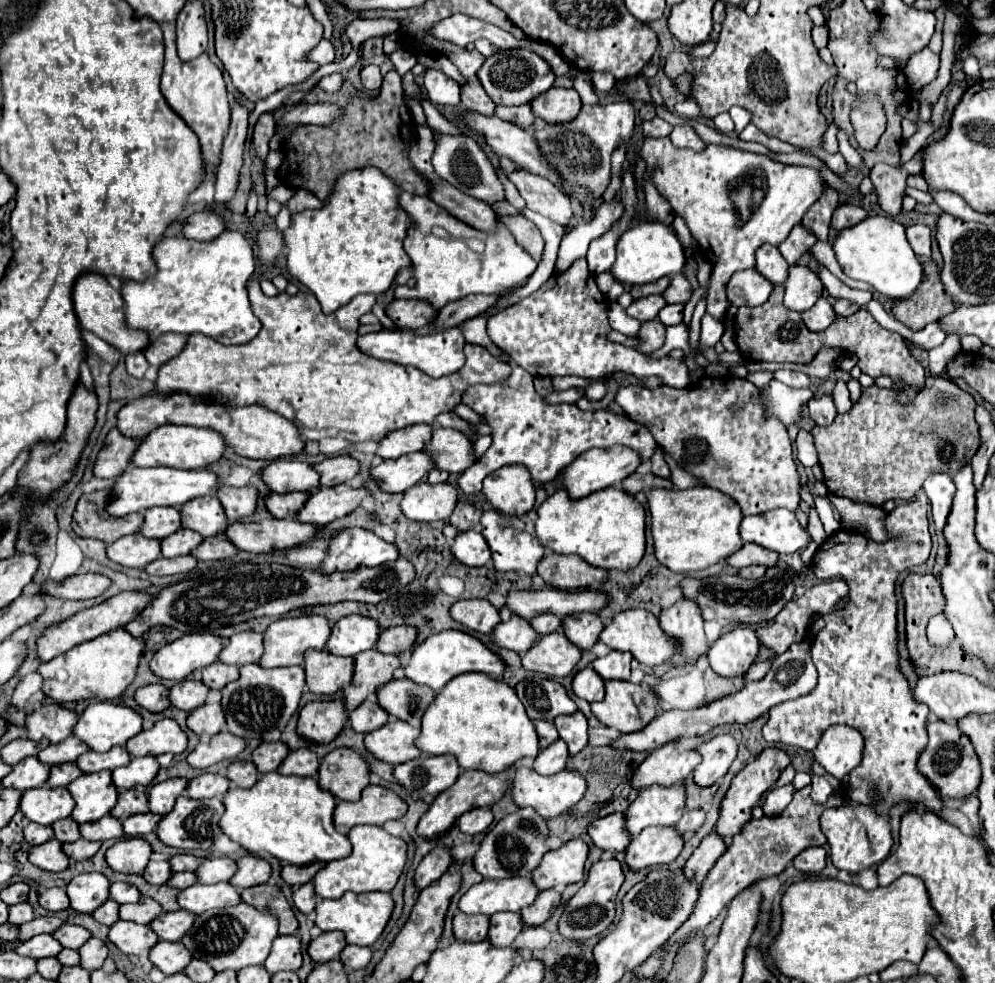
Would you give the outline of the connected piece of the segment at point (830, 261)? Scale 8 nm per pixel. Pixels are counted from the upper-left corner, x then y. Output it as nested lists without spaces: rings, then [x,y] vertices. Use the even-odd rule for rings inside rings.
[[[818,242],[818,244],[814,246],[814,258],[816,258],[816,262],[820,262],[822,266],[826,266],[836,278],[840,278],[846,286],[850,286],[850,288],[858,288],[858,290],[870,290],[870,286],[868,286],[866,282],[852,280],[852,278],[848,278],[848,276],[842,272],[840,264],[838,264],[836,258],[834,258],[834,252],[832,252],[830,242]]]

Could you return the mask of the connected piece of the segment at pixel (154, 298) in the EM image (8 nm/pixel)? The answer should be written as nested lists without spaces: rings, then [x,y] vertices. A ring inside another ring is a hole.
[[[222,232],[210,242],[162,238],[154,246],[152,258],[158,268],[154,276],[144,282],[124,280],[120,288],[126,324],[132,330],[144,330],[150,338],[166,332],[200,332],[224,346],[246,344],[260,332],[260,320],[254,316],[246,292],[256,258],[240,232]]]

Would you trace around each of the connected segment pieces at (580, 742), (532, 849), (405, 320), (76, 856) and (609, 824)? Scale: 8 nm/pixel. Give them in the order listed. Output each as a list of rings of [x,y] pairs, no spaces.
[[[580,710],[568,716],[558,716],[554,726],[560,738],[568,744],[570,756],[576,756],[588,744],[588,722]]]
[[[522,808],[506,818],[502,818],[482,840],[480,850],[474,856],[474,868],[478,874],[482,874],[486,880],[496,878],[512,878],[512,876],[530,876],[532,870],[540,864],[542,856],[548,852],[546,848],[548,828],[546,820],[536,814],[532,808]]]
[[[392,300],[386,306],[386,314],[398,328],[418,330],[434,320],[436,310],[422,300]]]
[[[76,840],[72,844],[62,844],[62,850],[66,852],[68,858],[72,860],[86,860],[86,858],[92,858],[100,848],[100,842],[90,842],[90,840]]]
[[[610,814],[588,824],[588,836],[600,850],[624,852],[630,844],[630,834],[624,830],[624,814]]]

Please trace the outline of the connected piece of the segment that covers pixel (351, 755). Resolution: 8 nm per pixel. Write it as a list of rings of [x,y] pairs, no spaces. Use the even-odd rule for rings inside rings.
[[[336,748],[320,760],[318,784],[338,800],[356,802],[368,782],[368,764],[352,748]]]

